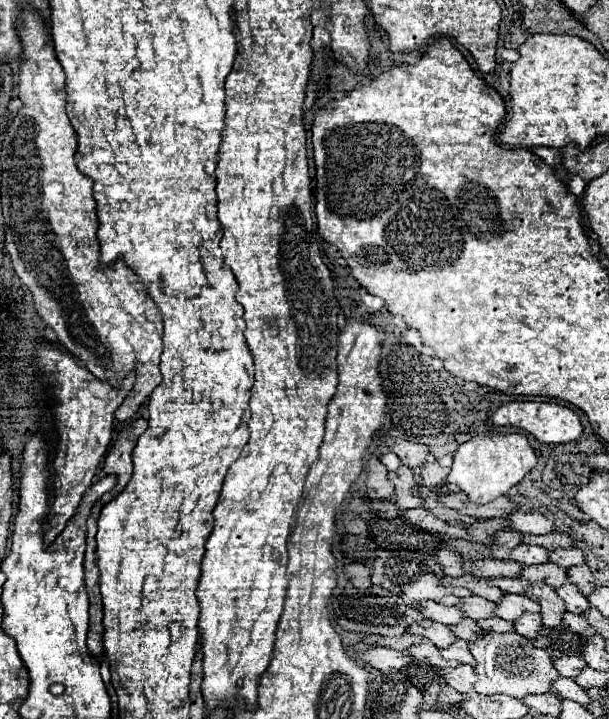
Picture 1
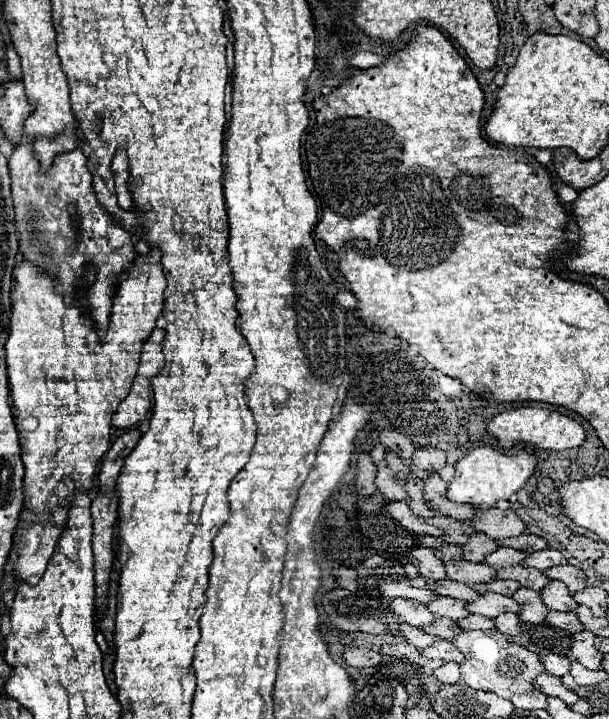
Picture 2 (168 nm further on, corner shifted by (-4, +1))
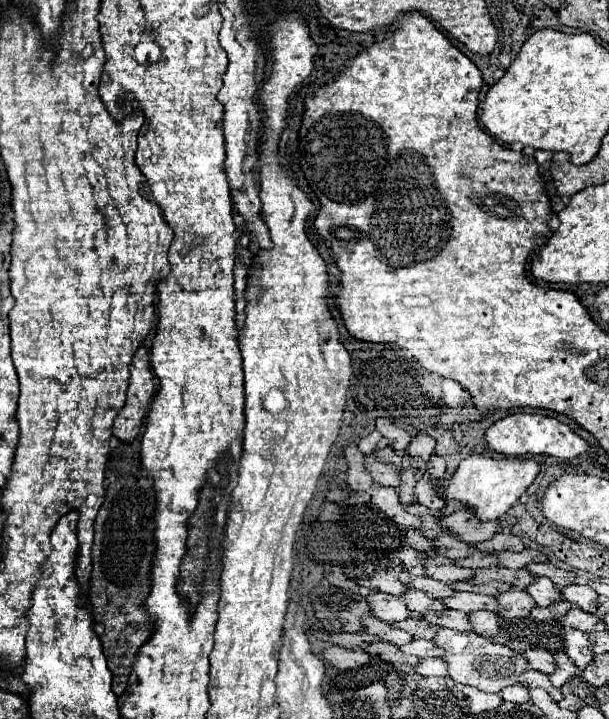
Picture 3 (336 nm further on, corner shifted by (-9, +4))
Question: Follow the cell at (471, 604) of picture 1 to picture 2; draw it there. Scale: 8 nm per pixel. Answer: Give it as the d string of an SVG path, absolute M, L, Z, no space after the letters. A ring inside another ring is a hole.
M438 596L436 600L432 600L432 602L428 604L428 608L430 608L436 616L448 616L448 618L452 618L452 620L462 620L462 618L466 618L466 616L470 614L464 600L446 598L446 596Z

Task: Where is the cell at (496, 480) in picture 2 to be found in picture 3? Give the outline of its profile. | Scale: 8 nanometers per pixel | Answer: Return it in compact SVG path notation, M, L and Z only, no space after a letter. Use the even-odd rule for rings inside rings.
M471 455L459 463L455 475L447 481L445 497L461 501L465 507L475 511L477 519L483 523L497 521L527 491L537 475L539 465L531 459L491 459L485 455Z

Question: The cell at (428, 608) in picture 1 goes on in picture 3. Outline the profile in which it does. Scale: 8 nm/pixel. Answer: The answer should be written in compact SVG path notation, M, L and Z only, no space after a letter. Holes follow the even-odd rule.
M367 593L365 599L371 607L371 615L385 623L395 623L409 617L407 607L403 607L403 601L399 597L387 593Z

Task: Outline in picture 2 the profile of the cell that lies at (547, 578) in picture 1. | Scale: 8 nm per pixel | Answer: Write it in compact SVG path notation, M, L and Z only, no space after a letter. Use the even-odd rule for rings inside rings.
M508 566L508 568L500 568L498 570L498 578L512 578L516 582L520 582L520 586L524 588L532 588L532 590L542 590L542 586L546 586L550 582L550 578L536 570L536 568L528 568L528 566Z

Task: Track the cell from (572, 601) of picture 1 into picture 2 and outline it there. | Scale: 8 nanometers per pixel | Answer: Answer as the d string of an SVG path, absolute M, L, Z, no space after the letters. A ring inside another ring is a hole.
M550 580L550 584L542 590L542 598L550 610L566 612L566 610L576 610L576 606L578 606L574 602L574 596L568 590L568 586L564 586L564 582L558 582L558 580Z

